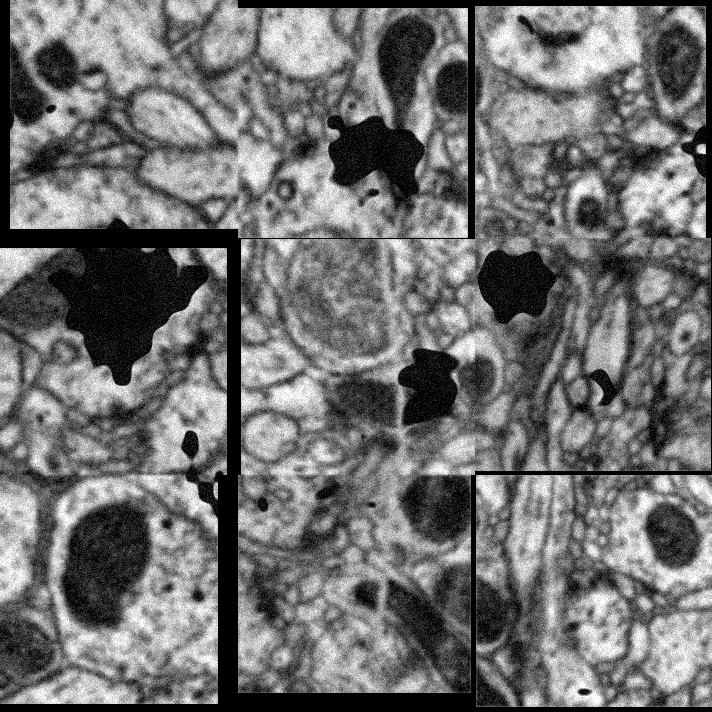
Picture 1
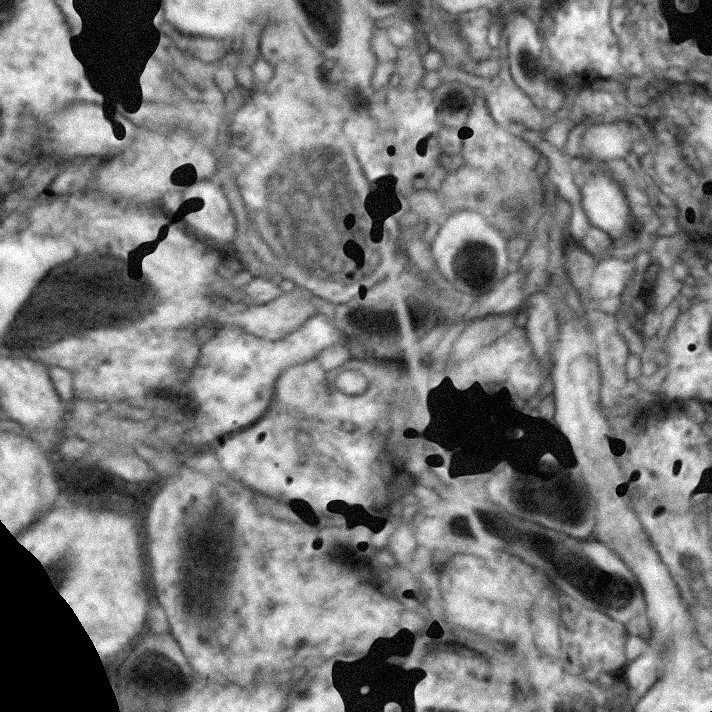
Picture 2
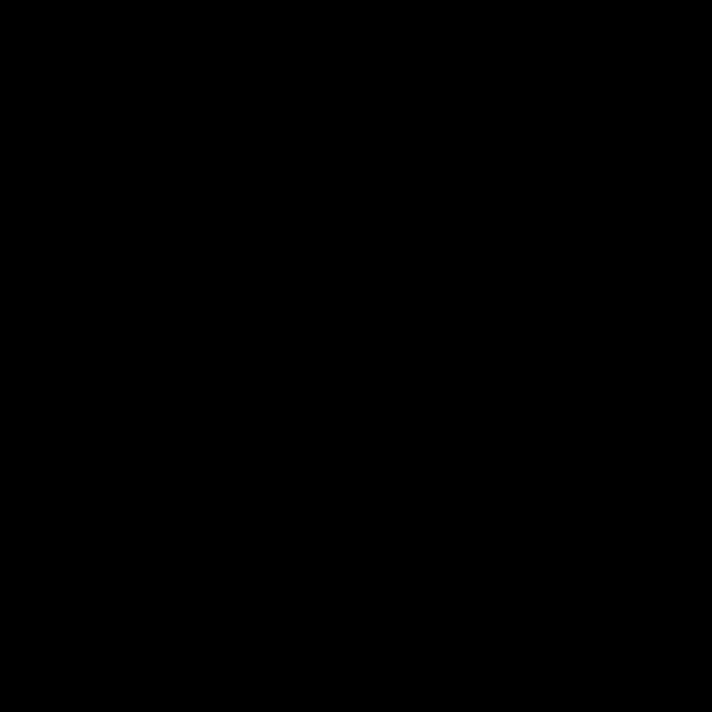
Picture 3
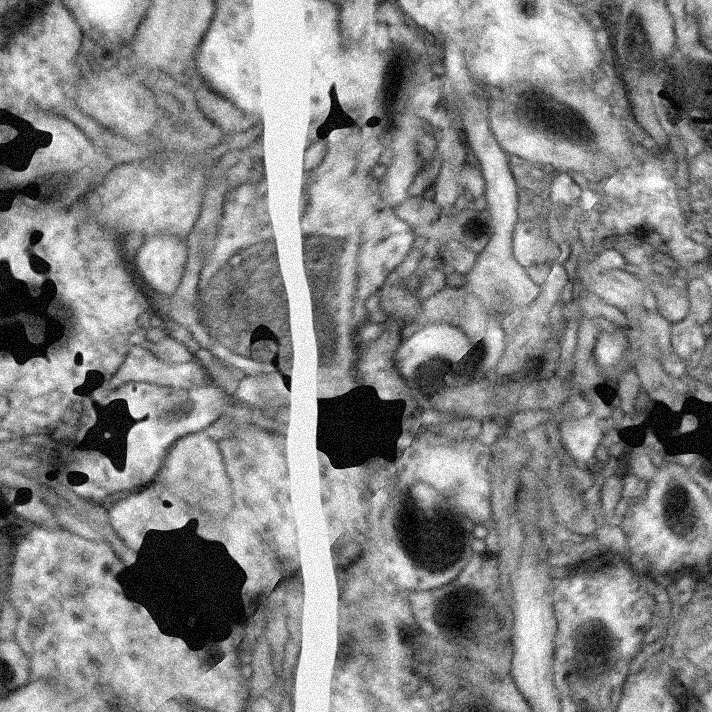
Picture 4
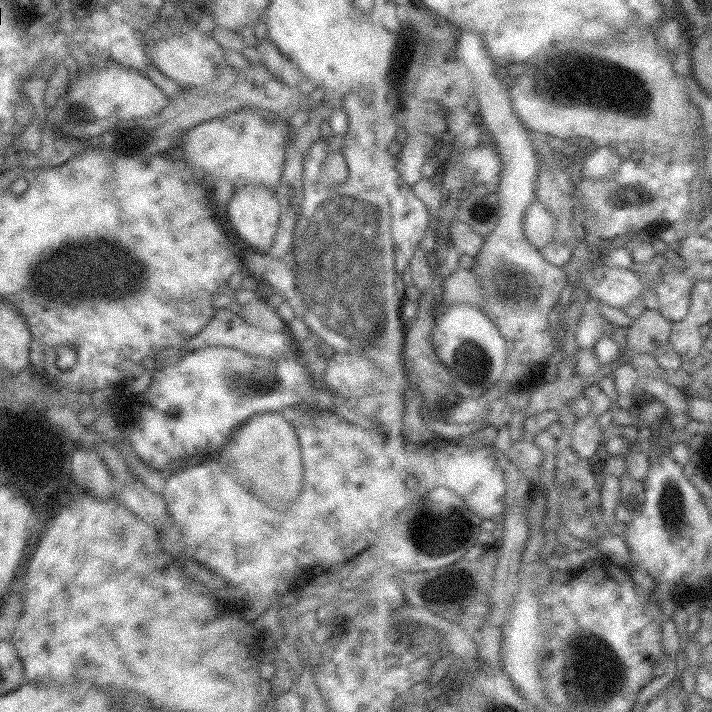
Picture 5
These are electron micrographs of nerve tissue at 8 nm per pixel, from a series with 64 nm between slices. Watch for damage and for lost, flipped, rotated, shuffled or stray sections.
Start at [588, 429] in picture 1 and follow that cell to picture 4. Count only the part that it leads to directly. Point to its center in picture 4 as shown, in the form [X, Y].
[582, 437]

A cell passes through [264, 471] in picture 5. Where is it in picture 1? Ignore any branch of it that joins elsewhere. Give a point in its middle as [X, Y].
[270, 437]

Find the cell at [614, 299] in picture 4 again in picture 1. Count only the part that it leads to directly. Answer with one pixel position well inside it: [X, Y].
[653, 283]

